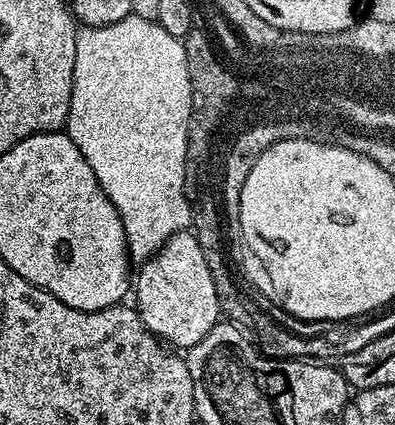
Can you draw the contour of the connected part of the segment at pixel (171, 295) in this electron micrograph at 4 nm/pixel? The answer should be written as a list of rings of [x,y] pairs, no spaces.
[[[172,236],[168,248],[156,260],[146,261],[135,273],[135,293],[137,302],[135,308],[141,317],[146,329],[150,329],[166,346],[177,351],[188,351],[195,343],[199,343],[209,334],[211,327],[219,323],[221,308],[219,299],[215,295],[215,283],[206,263],[202,261],[200,249],[197,249],[196,240],[192,237]]]

